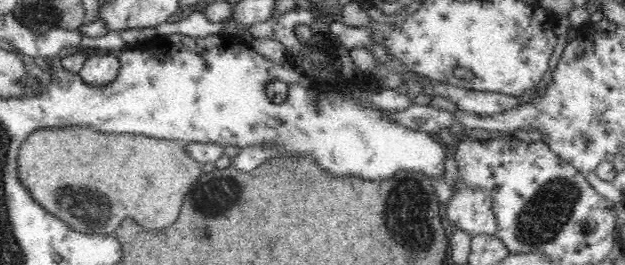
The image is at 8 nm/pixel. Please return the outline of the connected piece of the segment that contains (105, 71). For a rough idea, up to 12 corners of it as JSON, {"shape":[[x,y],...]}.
{"shape":[[88,57],[79,75],[91,87],[116,80],[118,58]]}

